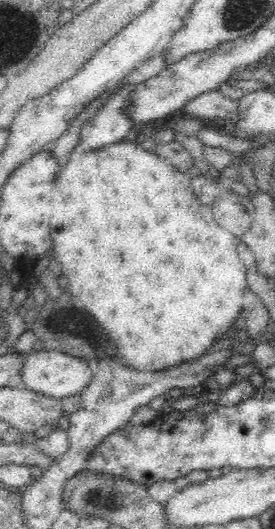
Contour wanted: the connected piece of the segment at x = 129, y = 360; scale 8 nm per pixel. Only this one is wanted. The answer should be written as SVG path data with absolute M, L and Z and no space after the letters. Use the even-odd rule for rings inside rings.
M121 140L103 148L90 148L77 142L71 148L67 160L57 164L57 174L53 180L50 210L53 210L53 253L57 255L57 267L61 272L66 290L81 300L83 308L95 316L95 320L103 326L107 335L117 343L117 358L122 364L144 372L154 372L176 366L188 361L198 360L214 343L221 332L232 329L233 324L240 329L246 322L243 310L243 290L247 287L245 265L239 259L237 249L239 238L224 230L217 224L212 213L212 205L204 205L199 201L192 189L192 177L177 170L168 160L161 158L150 144L139 140Z

